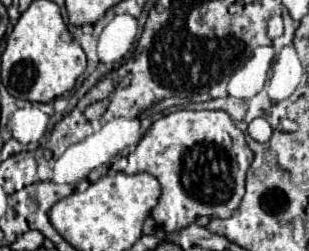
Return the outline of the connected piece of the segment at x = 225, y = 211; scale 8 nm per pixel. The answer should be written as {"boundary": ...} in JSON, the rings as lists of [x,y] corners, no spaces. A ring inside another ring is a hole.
{"boundary":[[[176,111],[152,123],[152,127],[140,139],[136,149],[128,155],[128,167],[124,171],[126,173],[146,171],[160,181],[162,197],[160,203],[152,209],[152,217],[162,231],[170,233],[194,223],[194,219],[200,215],[220,219],[230,217],[244,197],[244,177],[252,159],[254,153],[248,149],[244,141],[244,133],[232,123],[226,111]],[[232,141],[238,143],[238,159],[232,149]]]}

